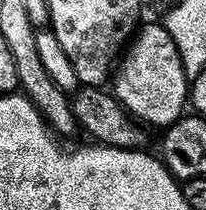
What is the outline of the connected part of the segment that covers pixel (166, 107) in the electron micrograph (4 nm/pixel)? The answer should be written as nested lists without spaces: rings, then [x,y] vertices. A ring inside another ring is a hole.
[[[147,24],[138,29],[116,67],[112,84],[115,98],[138,123],[166,128],[182,115],[189,80],[166,25]]]

